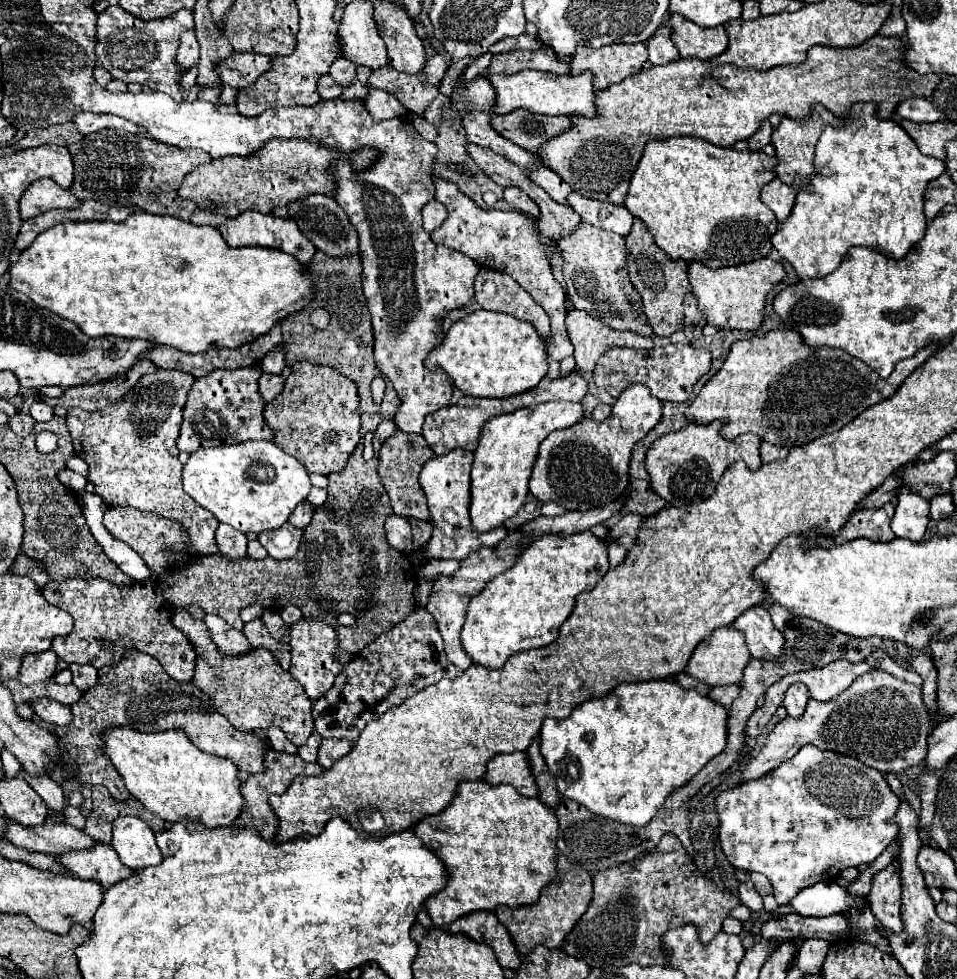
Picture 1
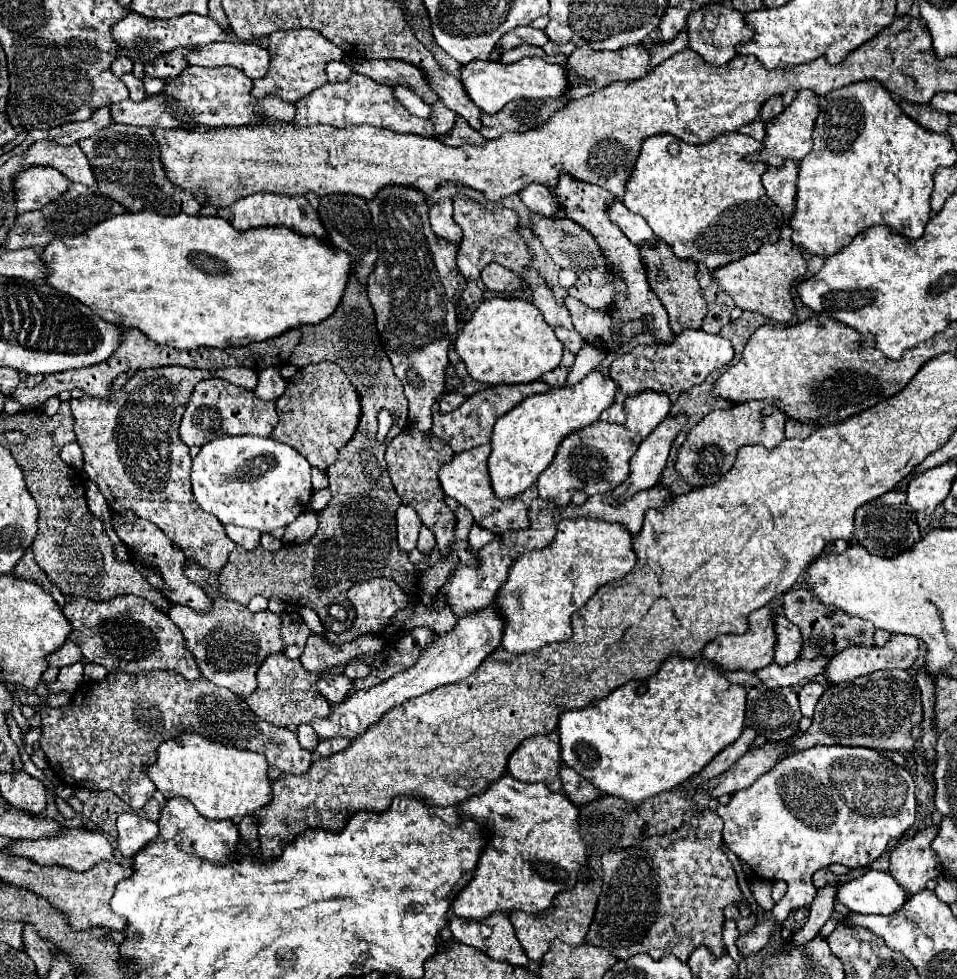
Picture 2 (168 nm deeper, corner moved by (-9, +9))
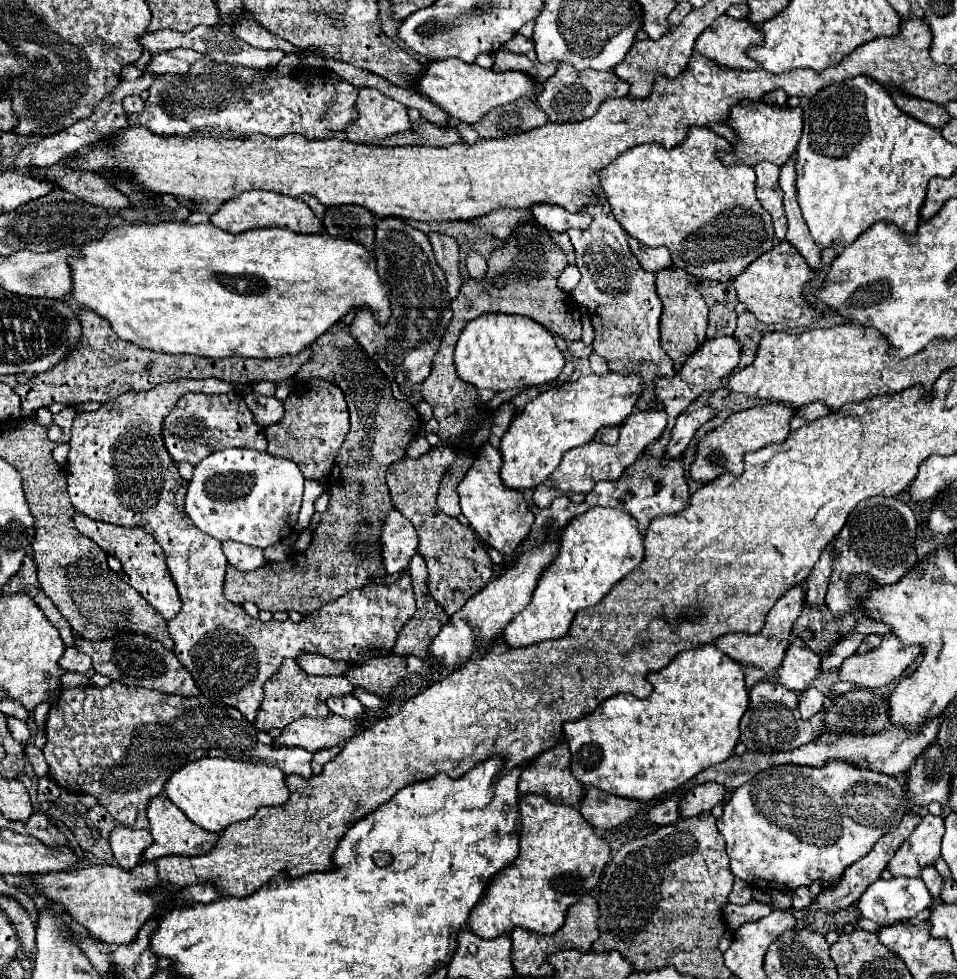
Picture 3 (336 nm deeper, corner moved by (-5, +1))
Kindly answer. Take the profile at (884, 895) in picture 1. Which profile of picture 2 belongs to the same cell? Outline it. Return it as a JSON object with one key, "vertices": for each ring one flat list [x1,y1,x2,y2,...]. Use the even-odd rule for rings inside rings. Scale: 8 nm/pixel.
{"vertices":[[931,826,917,832,907,842,901,842,889,858,889,874,907,888,907,896,925,890,925,884,941,874,939,860,931,850,931,842,937,836,937,828]]}

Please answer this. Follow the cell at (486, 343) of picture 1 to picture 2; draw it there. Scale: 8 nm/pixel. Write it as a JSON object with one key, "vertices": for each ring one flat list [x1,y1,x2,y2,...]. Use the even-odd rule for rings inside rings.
{"vertices":[[497,296,477,306,455,340,455,352,465,362,469,376,477,382,489,386,525,384,539,380,545,372,559,366,563,344,531,302]]}

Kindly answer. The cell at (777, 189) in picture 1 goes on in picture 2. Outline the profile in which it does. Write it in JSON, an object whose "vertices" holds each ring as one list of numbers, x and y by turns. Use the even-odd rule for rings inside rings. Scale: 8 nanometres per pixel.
{"vertices":[[787,160,785,166,773,168,763,174,763,186,767,190,767,196,781,208,785,218,791,218,795,214,795,196,797,196,797,164]]}

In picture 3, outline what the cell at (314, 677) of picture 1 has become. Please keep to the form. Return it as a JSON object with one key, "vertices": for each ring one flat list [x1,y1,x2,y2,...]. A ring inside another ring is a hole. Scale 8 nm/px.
{"vertices":[[345,696,345,698,329,698,327,700,327,706,331,710,331,714,337,714,337,716,343,716,347,720,355,720,355,722,361,722,365,716,365,708,363,704,353,698,353,696]]}

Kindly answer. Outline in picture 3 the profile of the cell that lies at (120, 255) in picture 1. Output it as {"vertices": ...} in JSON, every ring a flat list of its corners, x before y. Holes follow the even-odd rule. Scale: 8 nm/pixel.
{"vertices":[[125,222,125,224,105,232,105,236,101,240,83,246,83,256,71,258,69,266,73,270,71,296,77,300,79,306,89,306,95,314,105,318,119,338,129,340,141,348,165,352,165,354,195,354,195,356,205,356,205,358,229,358,229,356,279,358,285,354,299,354,301,350,311,346,321,334,325,334,333,324,337,324,353,308,359,310,359,308,367,306,373,312,375,320,379,320,379,324,387,324,387,320,391,318,391,302,389,302,391,288,379,276,375,256,371,252,363,250,361,244,355,244,353,240,335,238,327,232,297,234,297,232,279,230,279,228,263,228,263,230,255,228,255,230,245,230,241,234,231,234,231,232,225,232,217,226,213,226,211,222,199,224,199,226,191,226,187,222,161,222,161,224]]}

